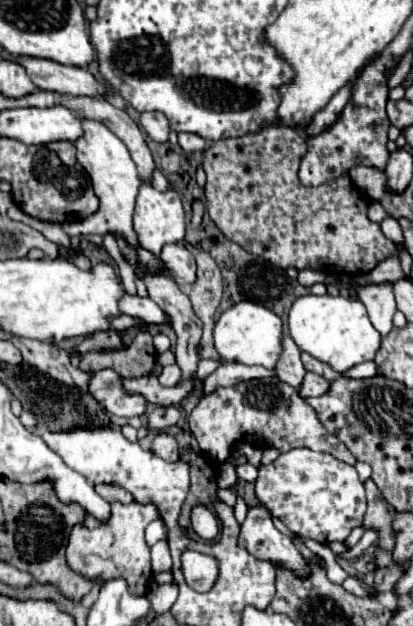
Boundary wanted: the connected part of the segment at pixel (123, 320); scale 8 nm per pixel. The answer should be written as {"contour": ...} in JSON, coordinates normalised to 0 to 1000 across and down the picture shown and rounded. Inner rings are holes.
{"contour":[[[293,500],[293,503],[283,503],[283,510],[274,510],[269,522],[274,522],[274,526],[283,526],[283,529],[293,529],[293,526],[312,526],[312,522],[356,526],[356,516],[351,516],[346,510],[332,510],[332,506],[317,506],[317,503]]]}

